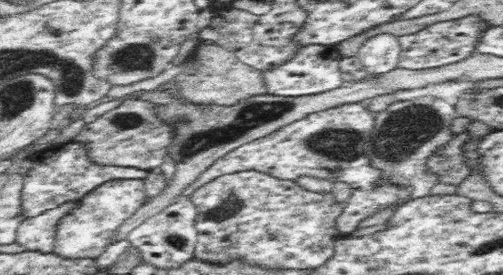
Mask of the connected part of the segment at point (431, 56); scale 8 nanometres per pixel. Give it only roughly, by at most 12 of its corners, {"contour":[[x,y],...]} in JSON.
{"contour":[[478,16],[436,22],[398,36],[404,70],[428,70],[472,56]]}

